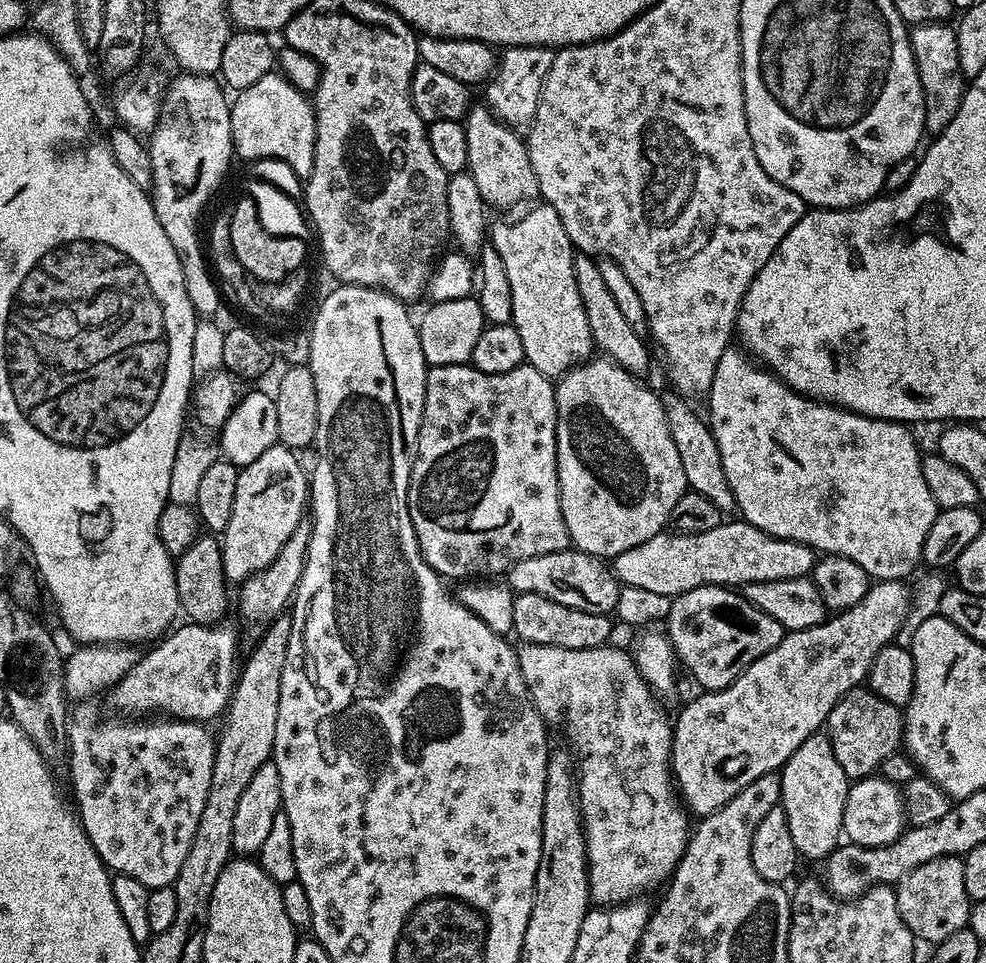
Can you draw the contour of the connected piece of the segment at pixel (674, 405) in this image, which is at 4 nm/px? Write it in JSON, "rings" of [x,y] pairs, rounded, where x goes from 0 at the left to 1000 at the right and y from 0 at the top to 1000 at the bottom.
{"rings":[[[670,406],[668,412],[675,430],[675,440],[680,442],[680,453],[684,455],[688,476],[692,479],[692,492],[696,492],[699,508],[712,513],[712,517],[720,517],[720,521],[728,525],[731,534],[745,533],[747,531],[746,518],[740,509],[740,501],[736,501],[736,488],[732,488],[732,471],[728,471],[728,459],[724,459],[724,451],[718,443],[717,435],[711,429],[709,432],[698,421],[701,418],[689,407],[676,406]]]}

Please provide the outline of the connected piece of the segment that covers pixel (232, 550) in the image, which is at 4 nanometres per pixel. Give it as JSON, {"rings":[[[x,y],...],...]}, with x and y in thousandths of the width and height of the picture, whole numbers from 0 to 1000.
{"rings":[[[281,460],[254,484],[243,487],[241,509],[237,509],[237,534],[225,555],[227,599],[246,604],[270,592],[309,539],[314,523],[314,494],[304,483],[299,468]]]}

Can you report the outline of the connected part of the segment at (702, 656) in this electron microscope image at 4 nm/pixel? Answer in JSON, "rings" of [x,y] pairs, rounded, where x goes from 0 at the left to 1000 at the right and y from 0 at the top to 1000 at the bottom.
{"rings":[[[717,606],[685,620],[675,643],[675,655],[687,686],[698,693],[711,715],[720,719],[740,712],[797,659],[797,653],[785,646],[781,638],[769,633],[749,614],[728,606]]]}

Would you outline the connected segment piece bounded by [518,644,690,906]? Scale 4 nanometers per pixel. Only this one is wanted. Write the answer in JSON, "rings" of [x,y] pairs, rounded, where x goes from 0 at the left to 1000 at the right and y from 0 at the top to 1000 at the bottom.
{"rings":[[[531,669],[525,677],[527,683],[527,695],[529,696],[529,704],[531,705],[531,711],[535,718],[535,726],[540,728],[540,731],[546,737],[546,741],[555,750],[557,753],[560,752],[572,752],[572,756],[576,759],[576,768],[580,772],[578,776],[579,784],[582,786],[582,805],[584,808],[584,826],[586,828],[586,834],[588,836],[588,849],[592,858],[592,873],[594,874],[594,891],[596,892],[596,929],[605,940],[609,941],[620,941],[623,939],[635,939],[639,935],[644,935],[656,922],[661,922],[664,918],[672,919],[674,915],[681,911],[682,907],[686,904],[688,895],[694,890],[694,882],[698,875],[700,867],[700,856],[698,860],[698,852],[700,853],[699,844],[696,842],[687,819],[684,817],[684,811],[682,808],[682,757],[684,755],[683,749],[680,744],[676,744],[671,736],[668,735],[666,724],[663,722],[660,714],[658,714],[655,707],[651,704],[651,700],[645,694],[644,684],[632,673],[622,673],[620,671],[614,671],[612,673],[599,673],[598,675],[574,675],[568,671],[550,671],[549,669]]]}

